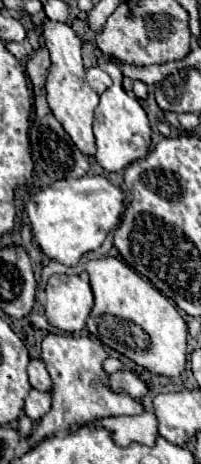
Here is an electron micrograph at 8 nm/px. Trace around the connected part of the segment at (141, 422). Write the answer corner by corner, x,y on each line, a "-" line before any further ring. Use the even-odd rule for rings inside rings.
148,408
140,416
108,416
98,418
88,424
72,424
68,432
76,432
82,426
104,428
110,432
116,446
128,446
130,442
138,442
144,446
154,446
158,438
158,420
154,416
154,408

